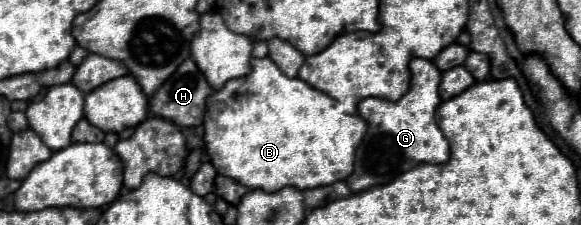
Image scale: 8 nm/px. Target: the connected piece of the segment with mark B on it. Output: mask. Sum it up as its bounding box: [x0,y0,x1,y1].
[206,58,366,194]

